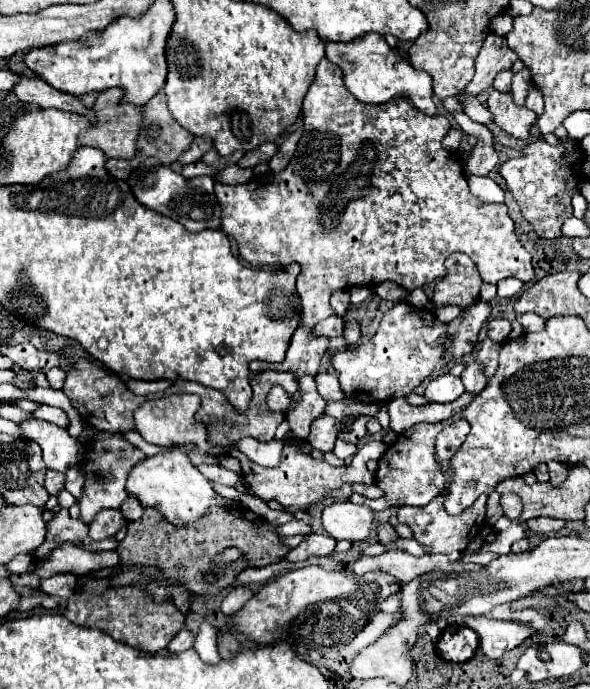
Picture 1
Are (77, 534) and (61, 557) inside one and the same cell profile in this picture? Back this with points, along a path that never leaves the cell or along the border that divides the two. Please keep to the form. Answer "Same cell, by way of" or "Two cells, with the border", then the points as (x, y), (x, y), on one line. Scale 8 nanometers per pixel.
Two cells, with the border (37, 562), (49, 559), (52, 552), (58, 546), (65, 543), (76, 544), (76, 546), (84, 550), (94, 552), (116, 550)

